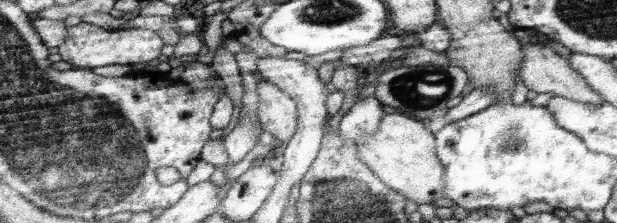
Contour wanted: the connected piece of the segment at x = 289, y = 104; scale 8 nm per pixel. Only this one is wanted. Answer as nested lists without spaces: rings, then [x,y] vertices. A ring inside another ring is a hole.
[[[259,77],[257,85],[259,97],[259,120],[263,131],[268,131],[277,143],[288,143],[296,136],[296,104],[297,101],[290,97],[273,82]]]

